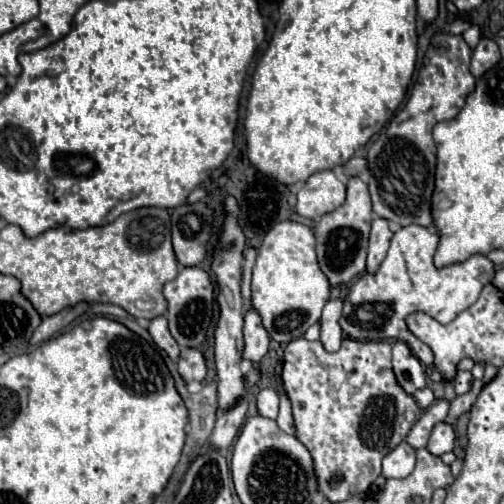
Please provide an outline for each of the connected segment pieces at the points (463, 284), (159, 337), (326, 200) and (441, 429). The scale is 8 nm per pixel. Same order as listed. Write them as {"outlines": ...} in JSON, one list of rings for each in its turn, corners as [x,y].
{"outlines":[[[[417,224],[403,226],[393,234],[389,252],[377,272],[361,274],[345,296],[343,314],[339,326],[345,336],[353,340],[401,340],[409,344],[413,354],[426,366],[433,364],[431,349],[417,342],[407,328],[405,318],[413,312],[425,312],[442,324],[447,324],[459,312],[467,310],[481,294],[481,288],[493,280],[493,262],[487,256],[471,256],[461,264],[453,264],[437,270],[433,266],[433,254],[437,250],[439,234],[433,228]]],[[[165,316],[153,318],[147,330],[149,330],[153,342],[155,342],[161,350],[165,350],[173,362],[177,362],[177,358],[179,358],[179,346],[177,346],[177,342],[171,338],[171,334],[169,334],[169,330],[167,330],[167,318],[165,318]]],[[[331,170],[313,174],[297,194],[297,214],[317,220],[345,202],[347,186]]],[[[439,422],[439,426],[435,426],[435,430],[431,432],[427,450],[429,450],[433,456],[441,456],[441,454],[453,450],[453,442],[455,442],[453,428],[451,428],[449,424],[445,424],[445,422]]]]}

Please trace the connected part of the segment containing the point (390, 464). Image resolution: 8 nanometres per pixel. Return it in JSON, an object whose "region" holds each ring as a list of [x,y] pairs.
{"region":[[[401,442],[393,452],[383,458],[383,476],[385,478],[407,478],[415,468],[415,450]]]}

